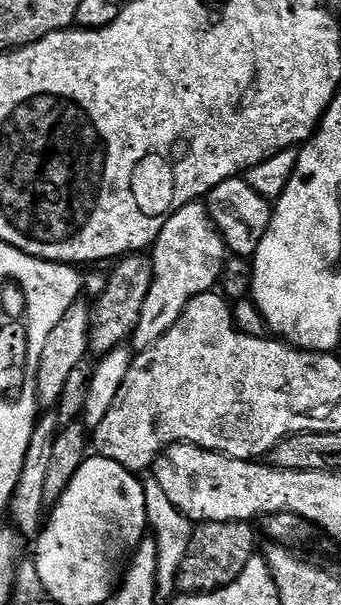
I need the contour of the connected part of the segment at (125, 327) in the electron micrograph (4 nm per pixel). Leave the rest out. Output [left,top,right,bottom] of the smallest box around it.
[88,252,154,356]

